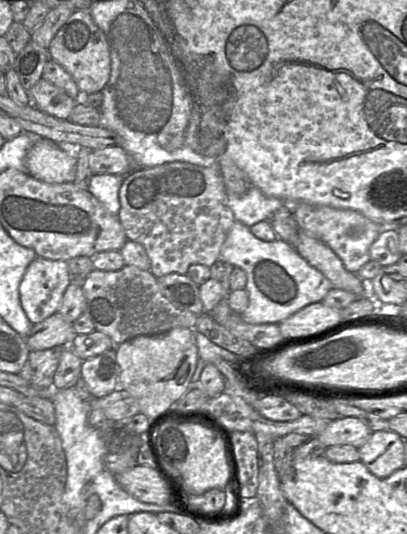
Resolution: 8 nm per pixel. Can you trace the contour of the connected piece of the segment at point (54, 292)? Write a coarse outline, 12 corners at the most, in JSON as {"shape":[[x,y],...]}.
{"shape":[[36,257],[19,285],[37,324],[57,313],[69,285],[66,261]]}

